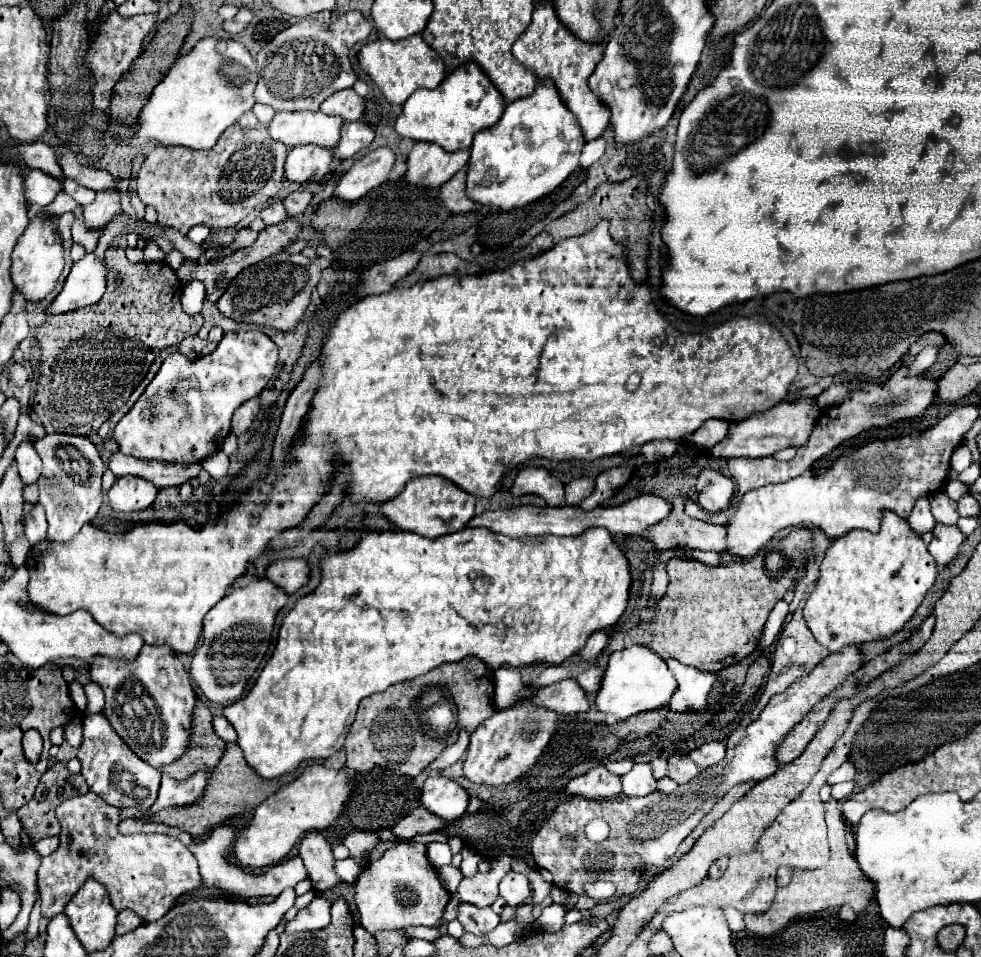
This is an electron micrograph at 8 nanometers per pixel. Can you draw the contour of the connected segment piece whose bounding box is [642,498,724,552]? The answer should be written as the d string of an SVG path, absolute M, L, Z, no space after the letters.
M686 498L673 500L673 510L668 520L642 532L642 538L650 540L658 550L670 548L696 548L706 552L724 550L724 526L708 524L684 514Z

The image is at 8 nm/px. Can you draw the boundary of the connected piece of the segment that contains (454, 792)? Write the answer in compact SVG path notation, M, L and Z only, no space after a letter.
M430 776L422 790L422 804L436 816L452 822L464 816L470 794L456 780L444 776Z

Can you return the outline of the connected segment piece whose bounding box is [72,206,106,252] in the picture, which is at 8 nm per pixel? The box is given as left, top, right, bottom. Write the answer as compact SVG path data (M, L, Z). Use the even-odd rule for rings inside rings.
M82 206L78 208L78 210L74 210L74 222L72 222L72 240L74 242L78 242L78 244L82 244L84 246L84 250L88 252L88 250L94 250L96 248L96 244L98 244L98 240L100 240L100 236L104 234L104 230L106 230L106 226L102 226L102 228L88 228L86 226L86 222L84 222L84 214L82 214L84 210L82 210Z

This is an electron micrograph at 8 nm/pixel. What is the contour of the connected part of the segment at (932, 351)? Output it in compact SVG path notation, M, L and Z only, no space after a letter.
M940 344L940 346L926 346L926 348L916 356L916 360L910 364L910 374L918 374L918 372L928 370L928 368L936 362L940 350L942 350L942 344Z

